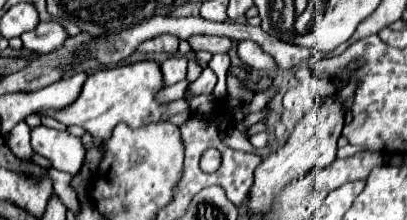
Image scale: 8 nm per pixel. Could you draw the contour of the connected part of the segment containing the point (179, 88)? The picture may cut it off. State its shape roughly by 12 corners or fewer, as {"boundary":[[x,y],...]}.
{"boundary":[[188,80],[168,86],[164,96],[170,98],[182,98],[190,82]]}

